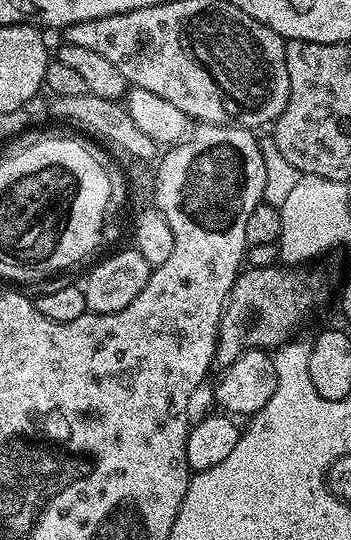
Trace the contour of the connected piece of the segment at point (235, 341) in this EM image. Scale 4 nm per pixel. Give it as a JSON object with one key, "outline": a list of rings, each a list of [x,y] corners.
{"outline":[[[275,264],[268,268],[250,266],[243,269],[234,286],[230,290],[228,300],[222,309],[220,324],[218,325],[218,346],[214,349],[214,357],[219,367],[231,366],[246,350],[273,351],[291,341],[294,334],[306,322],[306,317],[317,306],[322,306],[330,298],[330,286],[322,274],[305,274],[302,268],[287,268],[282,264]]]}

